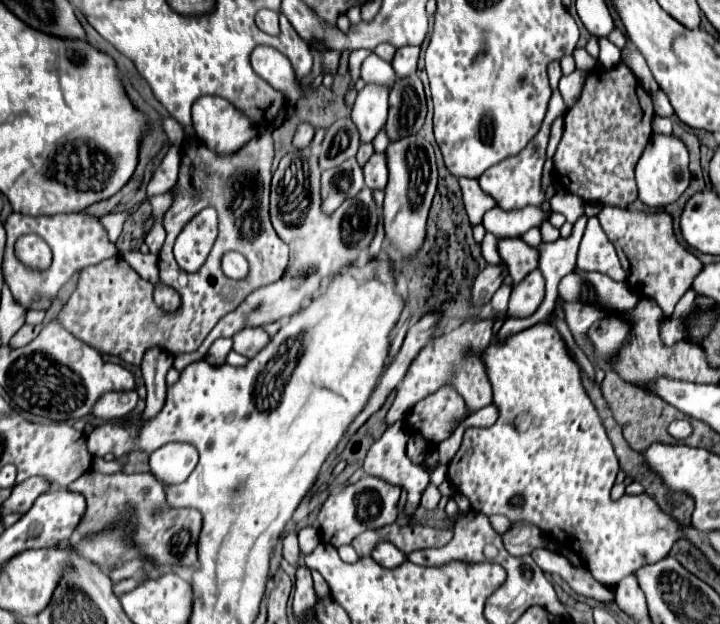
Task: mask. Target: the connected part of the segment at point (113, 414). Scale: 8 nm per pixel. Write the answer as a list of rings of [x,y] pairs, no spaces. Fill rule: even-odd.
[[[136,391],[108,393],[108,395],[104,395],[104,399],[100,399],[100,403],[96,403],[96,411],[92,411],[92,415],[100,417],[104,421],[122,419],[136,407],[136,403],[138,403]]]

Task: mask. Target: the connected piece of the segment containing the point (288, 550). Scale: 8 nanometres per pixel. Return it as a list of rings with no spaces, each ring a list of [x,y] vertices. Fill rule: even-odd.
[[[288,533],[288,537],[284,539],[284,559],[298,567],[298,561],[300,561],[300,551],[298,551],[298,541],[296,541],[296,535],[294,533]]]

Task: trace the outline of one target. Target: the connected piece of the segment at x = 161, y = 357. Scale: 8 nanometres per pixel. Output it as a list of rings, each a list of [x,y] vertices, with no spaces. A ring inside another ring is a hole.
[[[152,349],[148,351],[148,355],[144,355],[144,363],[142,363],[142,375],[146,381],[146,389],[148,389],[148,397],[146,397],[146,409],[142,413],[142,419],[150,421],[154,419],[160,409],[164,407],[164,399],[166,399],[166,373],[172,367],[172,355],[160,351],[160,349]]]

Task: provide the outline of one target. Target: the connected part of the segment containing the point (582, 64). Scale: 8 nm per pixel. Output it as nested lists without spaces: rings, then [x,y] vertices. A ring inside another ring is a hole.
[[[574,49],[572,53],[574,61],[576,61],[576,69],[582,69],[582,71],[590,71],[596,67],[596,59],[592,59],[586,49]]]

